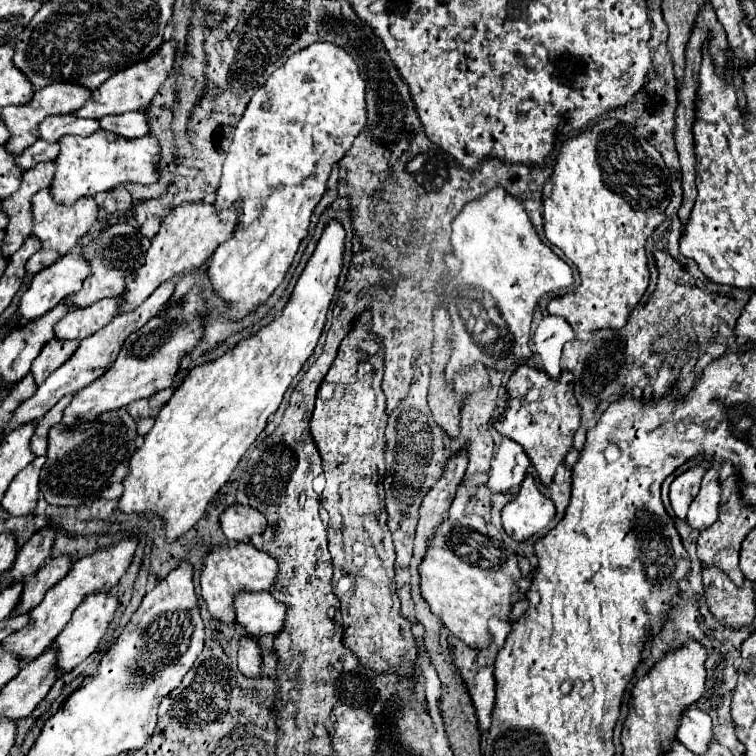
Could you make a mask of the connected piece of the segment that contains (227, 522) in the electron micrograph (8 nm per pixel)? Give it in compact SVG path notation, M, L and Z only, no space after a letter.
M232 504L224 510L224 516L220 516L220 526L230 542L242 542L252 534L262 534L266 528L266 518L252 506Z

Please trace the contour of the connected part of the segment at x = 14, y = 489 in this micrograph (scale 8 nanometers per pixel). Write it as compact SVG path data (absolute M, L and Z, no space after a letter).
M44 456L34 458L14 480L12 486L6 490L2 498L2 508L12 516L28 516L34 512L38 502L38 476L40 468L46 462Z

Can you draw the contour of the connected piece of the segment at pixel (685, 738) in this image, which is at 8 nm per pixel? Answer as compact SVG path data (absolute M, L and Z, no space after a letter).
M690 706L684 710L684 718L680 718L680 726L676 730L676 740L682 742L688 750L702 754L712 740L712 720L708 714Z

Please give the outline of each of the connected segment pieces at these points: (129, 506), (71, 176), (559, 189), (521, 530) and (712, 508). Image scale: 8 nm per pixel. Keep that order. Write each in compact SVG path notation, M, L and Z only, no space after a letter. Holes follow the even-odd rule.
M332 220L300 274L284 312L222 358L190 370L130 460L130 472L122 484L124 494L118 502L120 512L154 512L164 524L166 542L192 530L208 502L228 482L238 460L264 430L268 416L278 410L294 376L312 356L336 292L342 256L344 228Z
M142 110L100 118L100 128L102 130L96 130L94 134L86 138L64 136L60 140L60 154L54 160L56 172L50 184L50 194L58 204L64 204L64 206L74 204L78 198L96 196L98 192L108 192L118 184L134 182L134 184L148 186L158 180L160 148L152 136L144 136L148 134L148 120ZM106 130L112 134L108 134Z
M604 118L590 130L566 138L558 150L552 176L542 190L544 204L544 234L550 244L556 244L580 272L580 286L574 292L552 298L548 312L566 318L574 332L596 332L600 328L622 328L632 308L640 302L648 288L650 272L644 242L654 228L666 220L664 208L672 196L670 172L664 166L662 154L630 124L616 118Z
M528 474L516 498L502 508L500 518L506 534L518 542L524 542L532 534L544 530L554 520L554 514L556 510L552 500L546 500L538 492L534 478Z
M710 468L702 478L698 496L690 504L686 524L694 530L704 530L712 526L718 518L718 502L720 502L720 484L716 482L716 468Z

